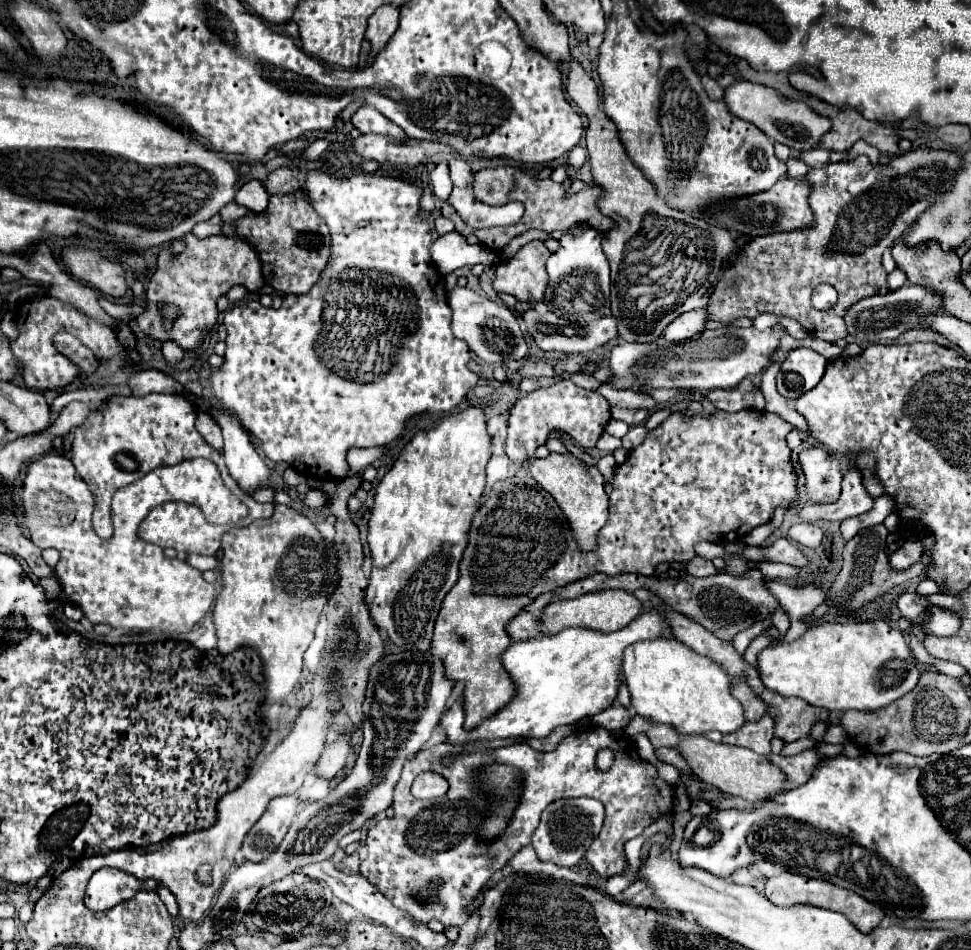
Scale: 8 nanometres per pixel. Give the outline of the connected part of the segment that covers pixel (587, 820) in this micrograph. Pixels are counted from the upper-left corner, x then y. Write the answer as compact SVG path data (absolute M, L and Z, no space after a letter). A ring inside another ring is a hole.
M592 798L556 800L544 812L538 832L532 836L532 846L542 862L554 862L558 866L574 866L590 848L592 840L598 838L604 820L604 806Z

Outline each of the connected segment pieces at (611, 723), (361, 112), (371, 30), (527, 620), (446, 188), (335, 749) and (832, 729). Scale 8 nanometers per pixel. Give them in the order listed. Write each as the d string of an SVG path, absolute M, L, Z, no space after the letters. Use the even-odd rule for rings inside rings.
M614 702L612 706L608 706L606 710L594 714L591 722L594 726L602 726L606 730L622 730L626 718L630 716L630 710L626 710L622 704Z
M362 106L356 110L356 114L352 116L352 126L358 128L362 134L380 134L386 138L392 138L394 142L408 142L410 138L404 134L404 130L400 130L394 122L390 122L388 118L384 118L384 114L380 114L376 108L372 106Z
M382 6L370 16L368 30L364 36L370 42L370 58L376 58L376 54L380 54L380 50L398 30L398 14L400 10L396 10L394 6Z
M520 612L518 616L514 616L514 618L510 620L510 624L508 624L506 630L508 630L512 642L528 640L528 638L538 636L536 618L534 618L534 614L530 614L530 612Z
M438 168L438 174L430 174L430 184L438 200L446 200L452 190L452 180L448 176L448 168Z
M343 735L336 742L329 745L322 754L322 766L315 771L316 775L325 777L328 780L336 777L340 772L341 778L344 777L343 769L351 746L351 735Z
M838 724L828 726L826 734L822 736L822 742L828 742L828 744L844 744L844 742L846 742L846 732L844 732L844 728L838 726Z

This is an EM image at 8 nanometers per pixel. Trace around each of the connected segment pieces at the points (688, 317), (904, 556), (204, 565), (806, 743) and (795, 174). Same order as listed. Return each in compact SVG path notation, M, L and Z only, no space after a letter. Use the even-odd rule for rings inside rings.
M706 308L702 310L692 310L692 312L684 312L680 314L680 318L676 318L676 322L672 322L666 330L664 330L664 336L668 342L682 342L690 336L694 336L696 332L704 330L706 326Z
M918 538L906 540L900 550L890 556L890 566L894 570L906 570L922 558L922 542Z
M188 554L186 562L198 570L214 570L220 566L220 560L216 556L204 556L204 554Z
M805 737L791 742L789 745L785 745L780 754L782 756L794 756L806 749L813 748L815 746L816 742L811 737Z
M790 158L790 160L786 162L786 166L788 166L788 176L790 176L790 178L804 178L804 176L808 174L808 170L810 170L804 162L800 162L800 160L796 160L796 158Z

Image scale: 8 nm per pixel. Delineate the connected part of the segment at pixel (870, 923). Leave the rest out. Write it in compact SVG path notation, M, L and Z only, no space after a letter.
M782 872L780 876L772 876L766 880L764 886L764 894L776 904L776 906L792 906L792 904L812 904L812 906L820 906L826 910L834 910L844 914L860 932L868 934L870 930L874 930L882 918L884 918L884 910L880 906L876 906L874 902L864 900L862 896L858 896L856 892L848 892L840 886L834 886L826 880L816 880L816 878L804 878L800 874L792 874L792 872Z

